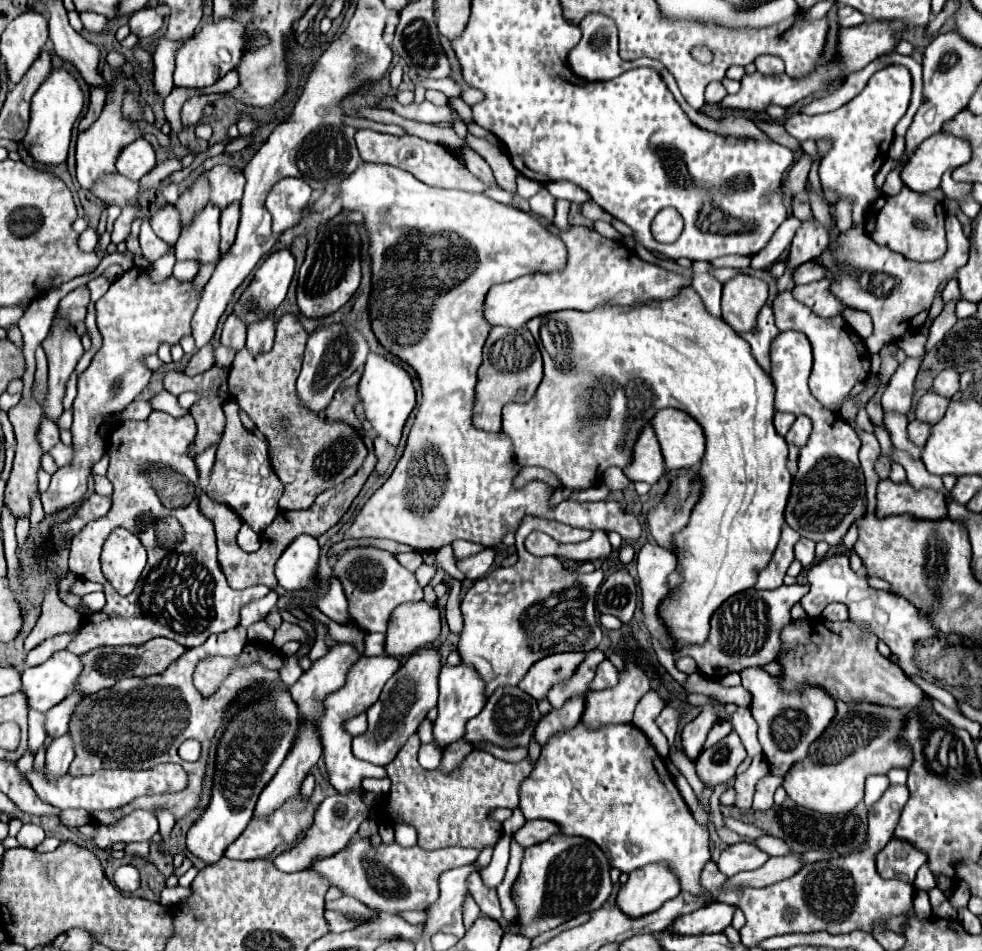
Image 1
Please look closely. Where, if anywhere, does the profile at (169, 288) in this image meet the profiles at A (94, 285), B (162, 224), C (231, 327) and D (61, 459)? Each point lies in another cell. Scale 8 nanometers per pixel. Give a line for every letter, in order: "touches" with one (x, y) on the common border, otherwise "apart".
A: touches (104, 294)
B: apart
C: apart
D: touches (71, 457)

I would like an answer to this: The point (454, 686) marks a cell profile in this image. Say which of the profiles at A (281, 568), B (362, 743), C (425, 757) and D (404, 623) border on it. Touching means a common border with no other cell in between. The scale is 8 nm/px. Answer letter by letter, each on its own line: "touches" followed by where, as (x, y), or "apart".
A: apart
B: touches (437, 685)
C: touches (436, 746)
D: apart

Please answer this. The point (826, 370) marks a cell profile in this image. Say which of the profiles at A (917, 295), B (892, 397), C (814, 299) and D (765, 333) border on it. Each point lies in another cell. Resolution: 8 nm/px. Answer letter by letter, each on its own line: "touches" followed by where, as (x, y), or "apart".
A: touches (866, 347)
B: apart
C: touches (812, 310)
D: touches (774, 320)

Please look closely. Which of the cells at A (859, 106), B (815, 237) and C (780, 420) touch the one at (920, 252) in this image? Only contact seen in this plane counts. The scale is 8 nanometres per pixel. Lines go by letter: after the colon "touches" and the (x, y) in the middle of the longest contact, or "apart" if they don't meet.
A: touches (869, 207)
B: apart
C: apart

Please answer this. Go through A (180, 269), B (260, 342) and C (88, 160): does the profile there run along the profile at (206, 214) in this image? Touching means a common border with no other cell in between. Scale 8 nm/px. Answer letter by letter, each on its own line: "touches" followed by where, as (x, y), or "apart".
A: touches (189, 260)
B: apart
C: apart

